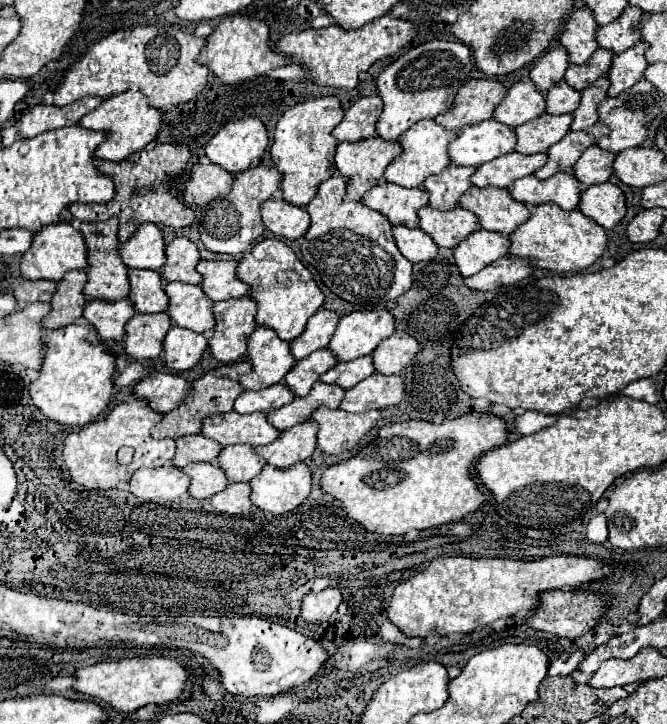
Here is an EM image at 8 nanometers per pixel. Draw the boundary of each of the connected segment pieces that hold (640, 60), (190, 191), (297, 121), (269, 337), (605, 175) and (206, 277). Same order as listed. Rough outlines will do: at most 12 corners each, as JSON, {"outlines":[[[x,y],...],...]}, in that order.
{"outlines":[[[645,41],[613,57],[609,97],[637,83],[645,69]],[[215,163],[189,167],[185,201],[225,197],[233,175]],[[337,97],[287,109],[269,155],[287,203],[337,171]],[[269,327],[251,333],[253,371],[239,383],[259,391],[281,383],[295,363],[289,343]],[[597,145],[573,165],[583,187],[611,177],[615,155]],[[199,261],[201,289],[213,301],[243,297],[235,261]]]}

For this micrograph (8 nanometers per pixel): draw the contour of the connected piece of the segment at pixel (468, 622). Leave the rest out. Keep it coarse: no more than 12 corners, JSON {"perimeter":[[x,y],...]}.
{"perimeter":[[439,557],[399,583],[407,637],[473,633],[623,565]]}

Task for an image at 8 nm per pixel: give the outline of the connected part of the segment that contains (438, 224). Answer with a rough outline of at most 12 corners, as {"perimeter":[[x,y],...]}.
{"perimeter":[[461,207],[419,209],[419,229],[453,249],[477,229]]}

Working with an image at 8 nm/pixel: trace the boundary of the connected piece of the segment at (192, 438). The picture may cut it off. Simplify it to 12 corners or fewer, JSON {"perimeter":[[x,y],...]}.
{"perimeter":[[205,435],[175,439],[173,467],[215,463],[221,445]]}

